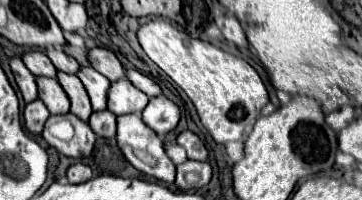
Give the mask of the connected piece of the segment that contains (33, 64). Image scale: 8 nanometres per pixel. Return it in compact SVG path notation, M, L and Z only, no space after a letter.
M27 51L23 55L23 63L35 77L39 77L39 75L55 77L57 75L57 69L53 67L53 63L49 61L49 57L43 51Z

